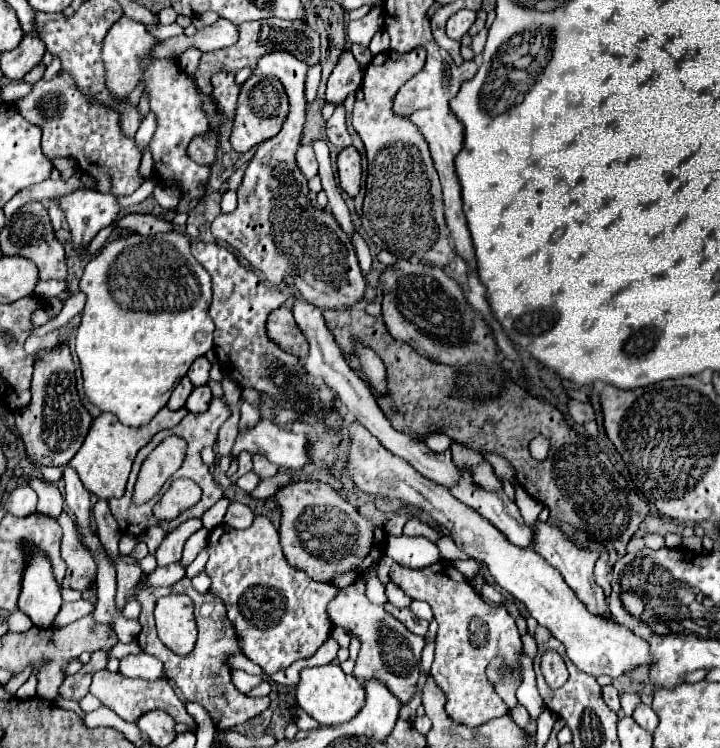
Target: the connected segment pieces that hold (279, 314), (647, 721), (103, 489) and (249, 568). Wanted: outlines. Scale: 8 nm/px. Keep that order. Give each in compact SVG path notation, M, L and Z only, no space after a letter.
M284 306L276 308L266 322L268 336L288 354L294 354L298 358L304 358L308 354L308 342L304 334L300 334L296 320L292 318L292 312Z
M640 704L640 706L634 710L632 718L634 718L644 730L648 730L648 732L654 732L656 726L658 726L658 716L656 716L656 712L654 712L650 706L644 706L644 704Z
M164 408L164 410L160 410L152 418L152 422L134 428L134 426L124 426L114 414L102 412L98 418L94 418L94 422L90 426L90 432L88 432L82 448L78 450L78 454L68 464L78 472L82 484L86 486L86 490L92 492L96 498L104 498L104 500L120 498L124 494L124 486L126 486L126 480L128 480L132 462L134 462L138 450L142 446L146 446L156 432L160 432L164 428L172 428L186 414L188 414L186 408L180 408L180 410L168 410L168 408Z
M256 516L252 526L244 530L236 530L228 524L220 524L216 526L216 534L218 534L216 542L214 542L214 530L208 536L210 558L206 562L206 574L212 580L210 592L224 602L228 618L236 628L246 658L260 664L264 668L264 674L274 674L286 670L294 660L312 656L316 648L332 634L334 624L328 618L328 602L336 598L336 592L340 592L340 588L330 582L310 580L300 570L292 568L282 554L278 530L272 524L272 520L266 516Z

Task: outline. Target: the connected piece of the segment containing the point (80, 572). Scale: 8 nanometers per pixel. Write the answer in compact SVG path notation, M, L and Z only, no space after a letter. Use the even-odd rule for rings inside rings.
M62 512L58 518L58 524L62 526L62 558L66 560L66 576L62 580L62 588L72 588L78 592L92 590L92 584L96 582L96 558L92 550L88 550L82 544L80 534L76 532L76 522L68 516L68 512Z

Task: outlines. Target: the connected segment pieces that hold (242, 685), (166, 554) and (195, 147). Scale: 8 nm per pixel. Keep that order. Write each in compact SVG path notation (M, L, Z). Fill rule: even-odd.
M234 670L232 672L232 680L238 686L238 690L246 694L246 692L250 692L252 688L256 688L262 682L262 676L250 676L250 674L242 672L242 670Z
M192 518L192 520L186 520L184 524L180 524L174 532L170 532L164 542L160 544L158 552L156 552L156 560L158 560L158 566L168 566L172 562L178 562L180 556L182 556L182 546L184 542L202 528L202 520L200 518Z
M210 130L208 136L194 138L190 142L190 146L188 146L188 154L196 162L204 162L204 164L208 162L208 164L212 164L214 156L216 156L216 136L214 136L214 132Z

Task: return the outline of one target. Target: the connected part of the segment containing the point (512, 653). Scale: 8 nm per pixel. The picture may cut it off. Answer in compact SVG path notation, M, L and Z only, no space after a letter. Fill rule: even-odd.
M438 560L434 566L420 570L394 562L390 568L390 580L412 600L424 600L432 606L438 622L438 636L430 674L446 696L448 716L456 724L478 728L492 718L508 714L508 706L504 706L492 686L492 680L486 676L486 668L492 658L502 656L502 660L520 660L520 654L524 654L516 622L506 608L490 606L448 560Z

